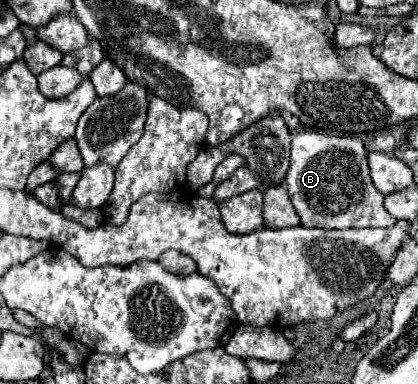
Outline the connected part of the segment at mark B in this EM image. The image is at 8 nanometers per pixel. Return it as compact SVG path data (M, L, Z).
M299 132L291 140L291 166L285 176L289 198L303 228L391 228L397 220L385 212L383 194L371 182L367 150L355 136Z

